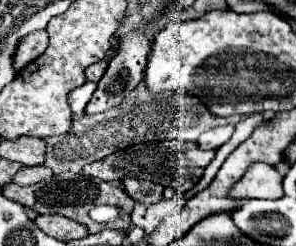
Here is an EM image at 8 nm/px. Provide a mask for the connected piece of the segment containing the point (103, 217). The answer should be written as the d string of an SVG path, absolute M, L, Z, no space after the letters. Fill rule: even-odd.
M96 206L94 210L90 210L90 218L96 222L110 222L120 218L120 208L114 206Z

